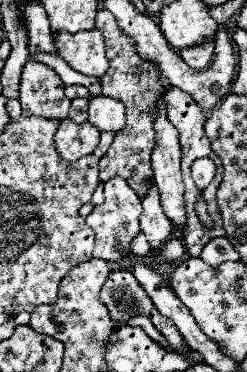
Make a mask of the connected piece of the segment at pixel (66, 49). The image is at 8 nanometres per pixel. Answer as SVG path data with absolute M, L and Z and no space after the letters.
M85 30L77 34L53 34L57 42L57 54L77 72L87 76L103 76L109 68L105 58L101 30Z

